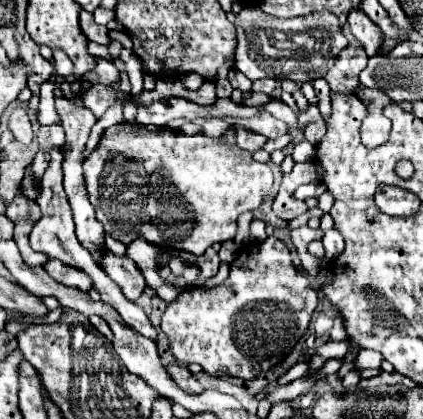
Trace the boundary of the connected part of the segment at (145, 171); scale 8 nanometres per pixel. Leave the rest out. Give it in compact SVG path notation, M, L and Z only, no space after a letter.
M130 122L106 128L96 150L84 160L88 200L94 206L96 220L104 226L104 234L110 234L126 246L142 236L150 244L186 250L190 254L204 254L206 248L232 240L236 234L236 218L242 212L256 210L270 194L272 170L268 164L256 162L250 152L234 144L232 128L224 136L226 140L208 138L204 134L186 136L170 128Z

